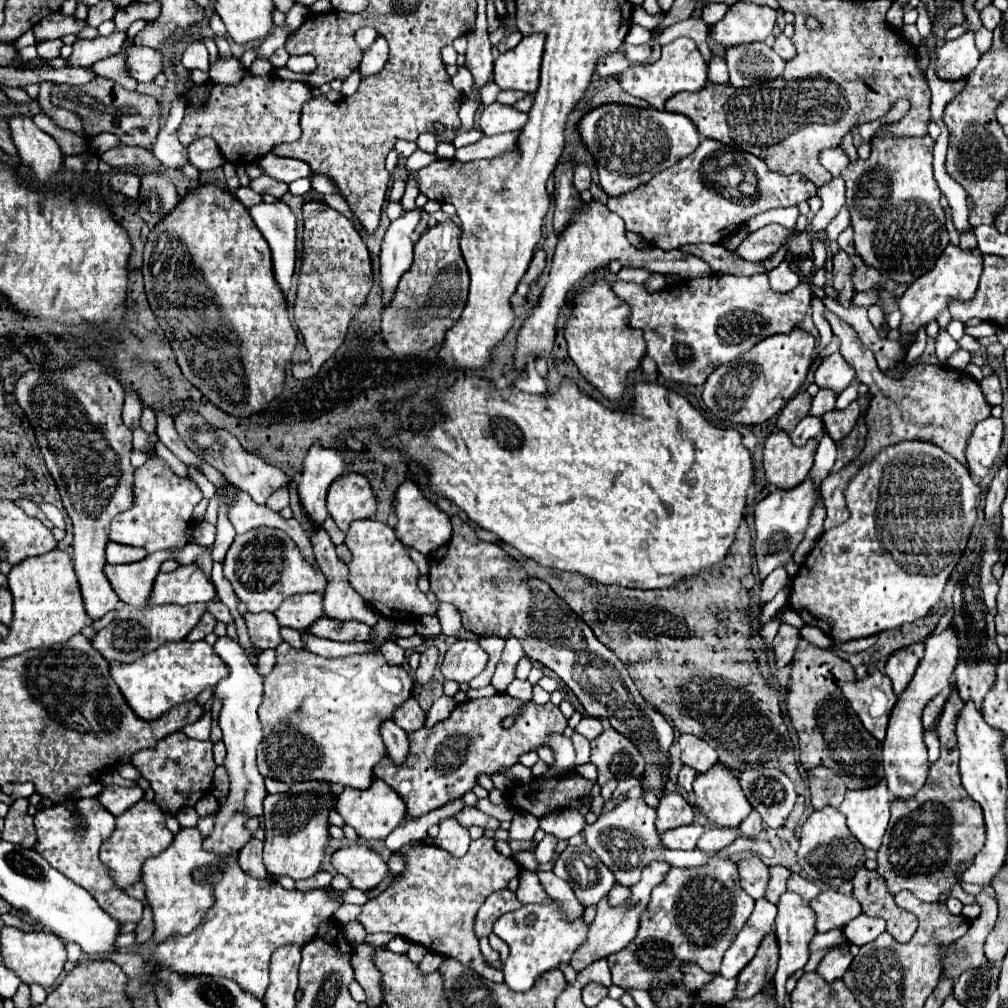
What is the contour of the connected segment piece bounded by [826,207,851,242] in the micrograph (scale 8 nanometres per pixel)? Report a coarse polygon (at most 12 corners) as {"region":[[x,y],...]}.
{"region":[[843,207],[826,228],[828,240],[836,240],[851,225],[850,214]]}

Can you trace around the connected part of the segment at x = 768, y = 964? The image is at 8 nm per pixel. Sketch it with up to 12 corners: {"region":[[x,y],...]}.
{"region":[[774,934],[762,940],[752,962],[738,974],[736,1000],[756,996],[778,962]]}

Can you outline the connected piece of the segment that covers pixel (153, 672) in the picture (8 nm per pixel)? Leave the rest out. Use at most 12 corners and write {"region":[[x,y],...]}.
{"region":[[180,640],[110,672],[136,716],[156,720],[228,668]]}

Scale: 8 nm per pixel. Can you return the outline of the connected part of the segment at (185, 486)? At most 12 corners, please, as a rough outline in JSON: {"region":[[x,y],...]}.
{"region":[[152,456],[110,540],[182,550],[202,490]]}

